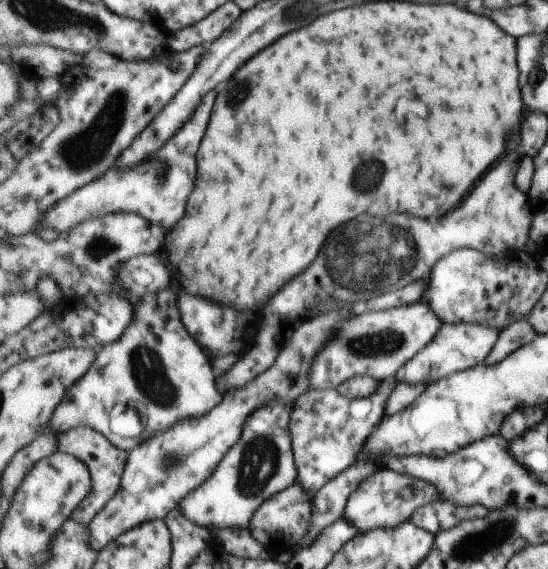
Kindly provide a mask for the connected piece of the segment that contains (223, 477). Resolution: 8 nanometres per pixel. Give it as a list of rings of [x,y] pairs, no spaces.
[[[269,404],[256,410],[248,418],[243,436],[218,464],[214,475],[207,479],[198,490],[194,490],[183,499],[180,510],[190,521],[212,530],[226,530],[230,527],[248,530],[253,516],[263,503],[298,482],[299,467],[295,462],[290,431],[291,413],[294,406],[295,404]]]

